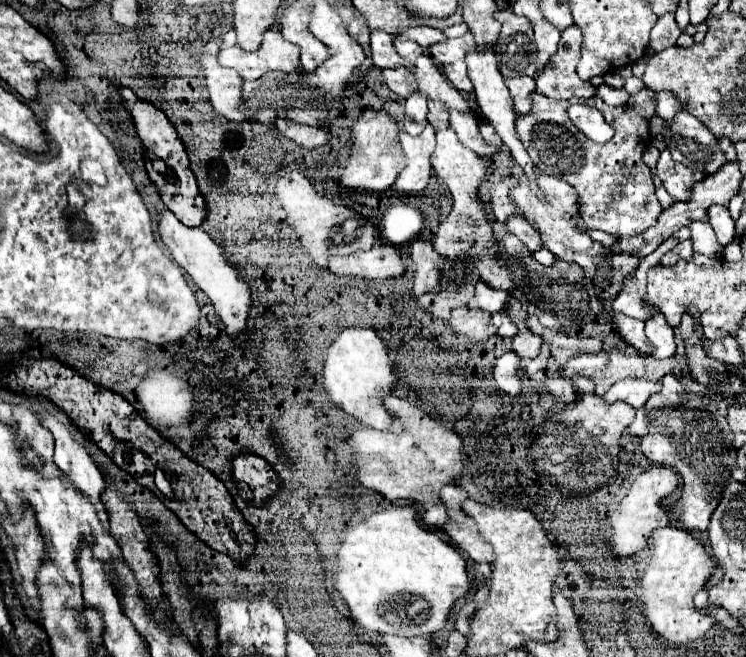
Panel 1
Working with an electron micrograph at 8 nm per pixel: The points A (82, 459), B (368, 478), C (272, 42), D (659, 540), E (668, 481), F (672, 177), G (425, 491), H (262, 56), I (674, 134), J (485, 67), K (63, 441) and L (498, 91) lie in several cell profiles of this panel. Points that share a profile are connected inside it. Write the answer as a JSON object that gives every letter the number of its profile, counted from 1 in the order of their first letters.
{"A":1,"B":2,"C":3,"D":4,"E":5,"F":6,"G":2,"H":3,"I":7,"J":8,"K":1,"L":8}

